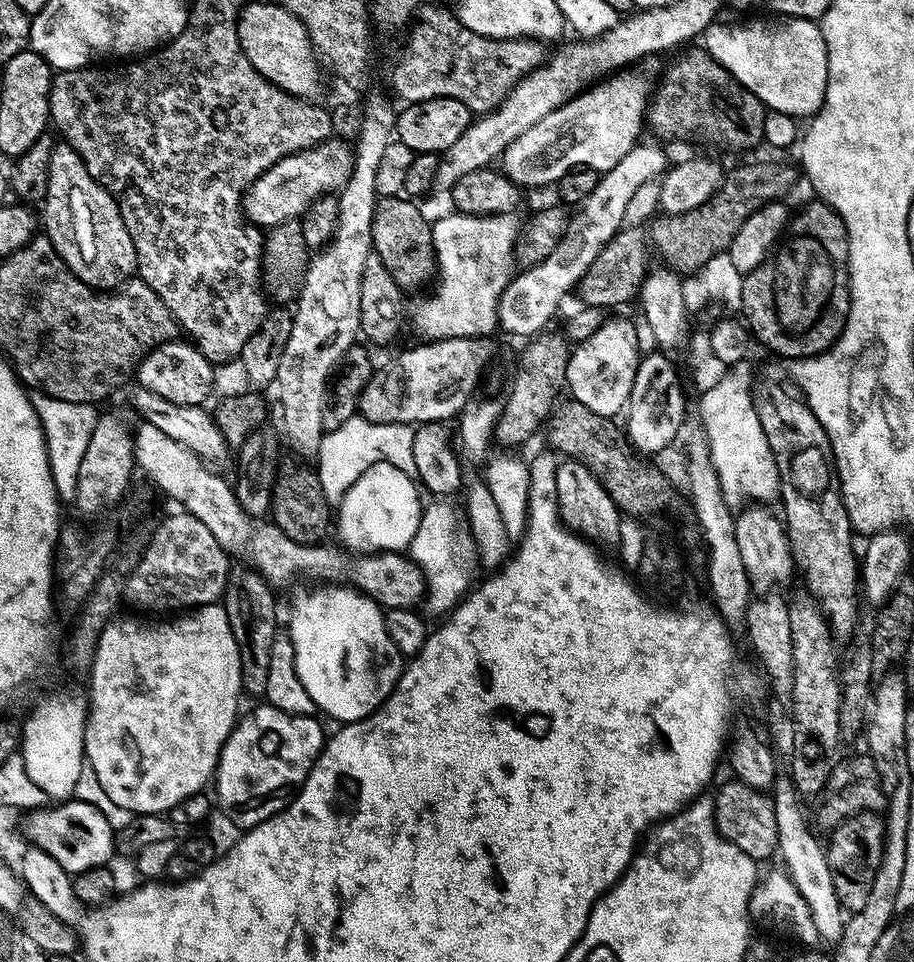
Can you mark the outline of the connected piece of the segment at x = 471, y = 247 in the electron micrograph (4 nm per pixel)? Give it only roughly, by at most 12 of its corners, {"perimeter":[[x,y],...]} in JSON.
{"perimeter":[[515,215],[432,224],[425,341],[491,337],[517,267]]}

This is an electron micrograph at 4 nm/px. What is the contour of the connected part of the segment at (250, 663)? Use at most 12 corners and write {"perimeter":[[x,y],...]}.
{"perimeter":[[251,565],[229,567],[222,603],[243,693],[266,690],[278,612]]}

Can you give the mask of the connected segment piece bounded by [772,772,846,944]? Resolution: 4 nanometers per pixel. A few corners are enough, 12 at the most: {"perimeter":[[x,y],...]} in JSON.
{"perimeter":[[791,775],[772,787],[783,867],[820,938],[840,940],[845,915],[823,843],[811,834]]}

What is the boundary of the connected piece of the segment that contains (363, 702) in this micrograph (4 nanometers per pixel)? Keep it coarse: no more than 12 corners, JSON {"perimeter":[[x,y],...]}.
{"perimeter":[[336,582],[293,598],[286,635],[317,709],[353,724],[402,655],[371,597]]}

